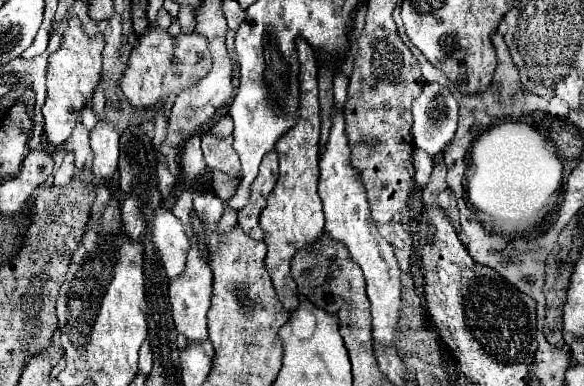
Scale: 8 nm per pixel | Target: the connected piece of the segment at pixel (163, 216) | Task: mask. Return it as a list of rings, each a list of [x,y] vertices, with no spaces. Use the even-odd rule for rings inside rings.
[[[164,208],[154,212],[154,228],[152,228],[152,244],[160,254],[160,262],[170,278],[182,274],[186,264],[186,254],[192,246],[182,222]]]

